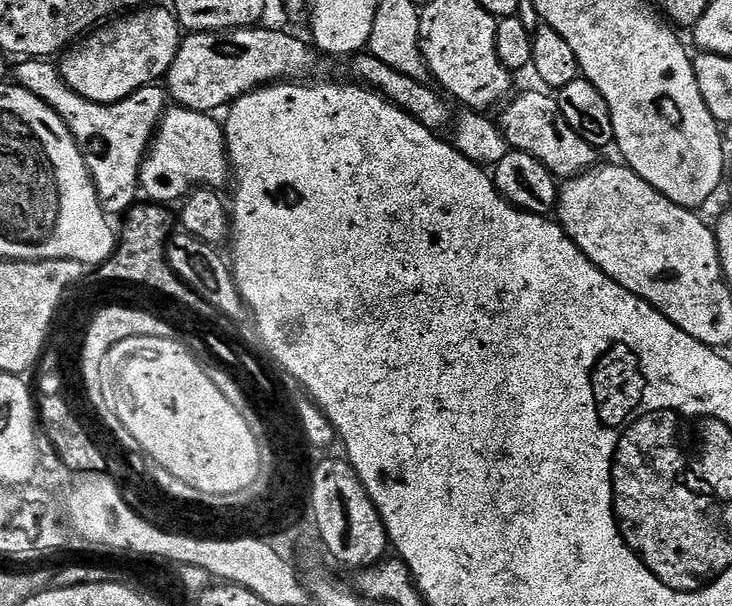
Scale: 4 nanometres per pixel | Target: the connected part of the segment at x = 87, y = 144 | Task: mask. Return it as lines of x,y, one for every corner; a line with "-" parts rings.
30,58
21,61
18,68
19,87
48,104
64,120
83,154
84,164
92,174
96,196
105,213
123,214
137,203
140,183
140,165
150,151
150,145
166,111
166,92
163,87
142,88
112,104
88,101
70,89
59,69
48,60

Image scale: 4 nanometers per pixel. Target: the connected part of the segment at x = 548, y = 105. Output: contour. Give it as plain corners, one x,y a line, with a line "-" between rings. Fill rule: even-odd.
544,90
539,91
524,92
521,96
513,95
499,109
501,112
498,125
509,149
534,154
534,158
538,158
557,178
571,178
588,168
595,168
598,163
598,149
590,146
586,138
576,134
570,122
562,118
555,95

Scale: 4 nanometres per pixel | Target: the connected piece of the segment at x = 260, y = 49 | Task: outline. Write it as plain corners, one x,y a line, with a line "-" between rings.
235,28
225,32
193,32
180,41
180,49
166,75
166,92
182,108
219,113
255,88
277,82
300,82
320,68
321,53
307,39
299,40
276,28

